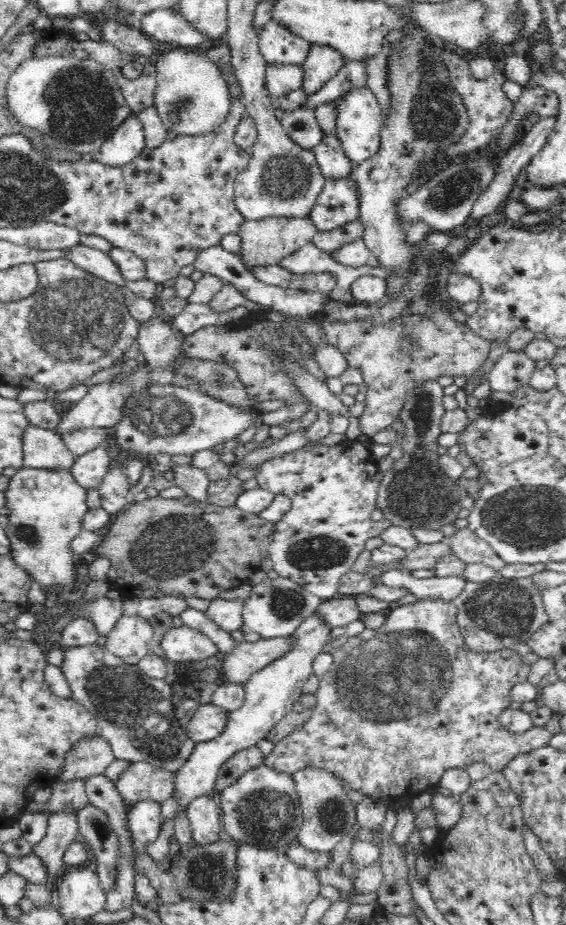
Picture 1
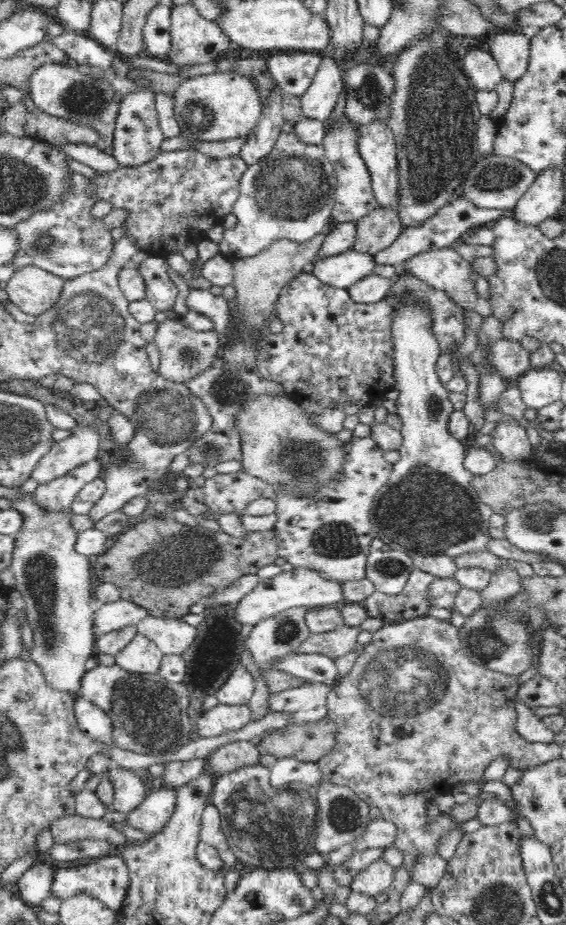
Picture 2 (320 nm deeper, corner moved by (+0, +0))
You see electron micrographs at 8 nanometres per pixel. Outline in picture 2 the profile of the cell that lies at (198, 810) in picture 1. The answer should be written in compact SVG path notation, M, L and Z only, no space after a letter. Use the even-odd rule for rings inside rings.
M209 803L202 812L200 838L216 848L223 860L222 871L228 872L232 868L240 867L240 862L230 848L227 836L221 827L221 812L212 803Z

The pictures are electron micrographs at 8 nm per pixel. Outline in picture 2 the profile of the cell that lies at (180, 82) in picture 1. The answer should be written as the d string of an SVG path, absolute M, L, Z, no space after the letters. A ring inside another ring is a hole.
M231 71L208 76L183 79L174 93L174 114L182 137L192 141L222 141L244 139L257 128L262 117L263 104L252 81Z

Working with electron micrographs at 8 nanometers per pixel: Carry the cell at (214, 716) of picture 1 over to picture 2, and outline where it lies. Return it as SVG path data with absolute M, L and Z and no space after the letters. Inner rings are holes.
M218 704L204 711L196 724L198 734L206 738L220 736L226 732L236 732L250 722L250 706L241 704Z

